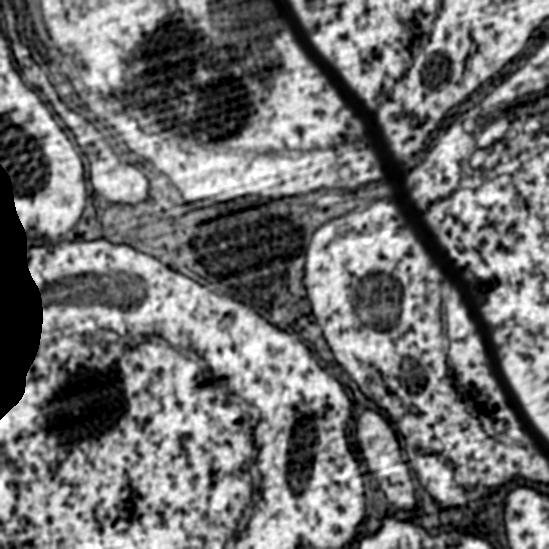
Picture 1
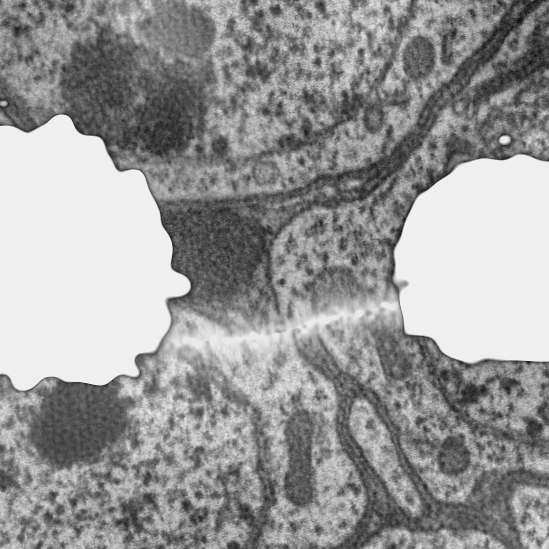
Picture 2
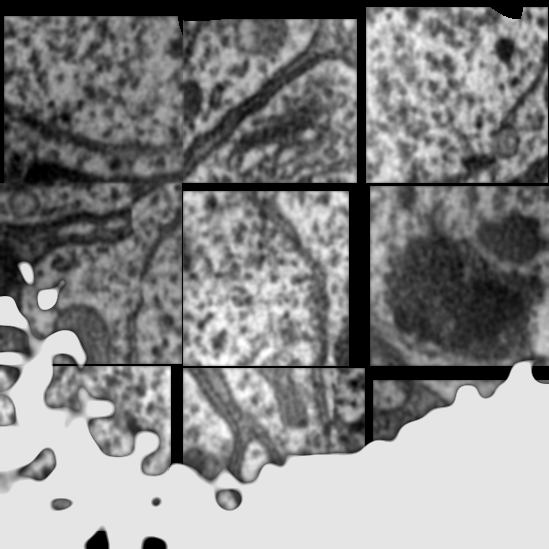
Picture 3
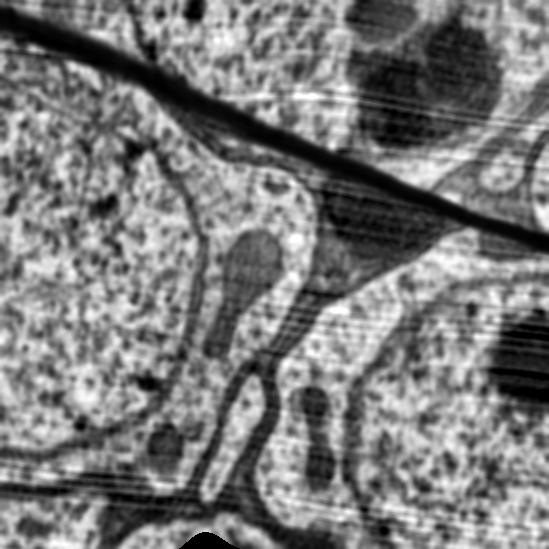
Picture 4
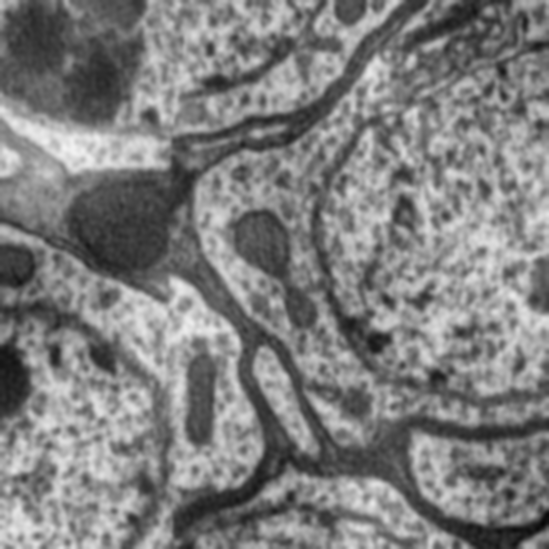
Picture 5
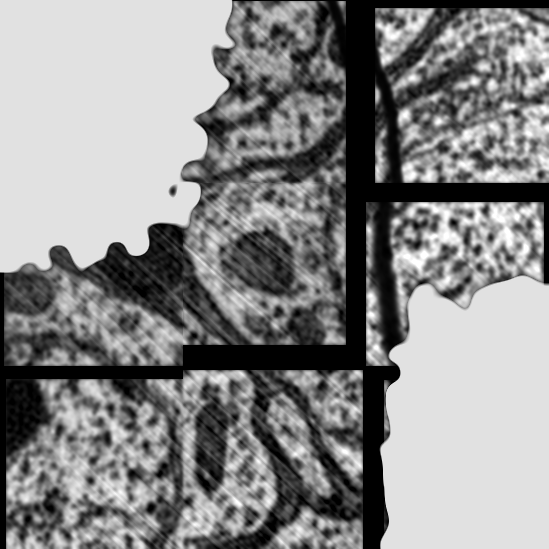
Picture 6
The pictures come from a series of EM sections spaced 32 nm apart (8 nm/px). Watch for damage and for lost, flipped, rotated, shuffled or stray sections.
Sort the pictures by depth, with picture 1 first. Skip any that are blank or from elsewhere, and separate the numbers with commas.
1, 6, 5, 2, 4, 3

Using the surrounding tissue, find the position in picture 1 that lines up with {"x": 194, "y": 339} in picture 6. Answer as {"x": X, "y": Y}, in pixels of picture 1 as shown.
{"x": 308, "y": 377}

